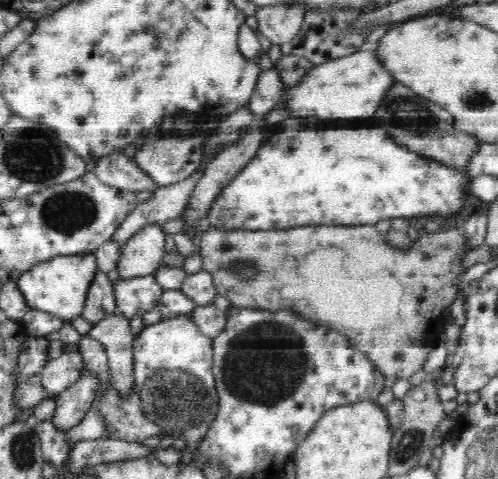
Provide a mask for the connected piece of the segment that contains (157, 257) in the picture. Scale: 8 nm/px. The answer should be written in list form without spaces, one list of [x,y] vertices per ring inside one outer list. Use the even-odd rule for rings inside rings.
[[[152,224],[136,232],[122,247],[117,269],[120,279],[155,275],[166,254],[166,232],[162,225]]]

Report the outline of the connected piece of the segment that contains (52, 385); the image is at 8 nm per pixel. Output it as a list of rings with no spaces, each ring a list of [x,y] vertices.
[[[64,343],[63,353],[59,357],[48,360],[41,372],[42,386],[48,397],[57,397],[68,386],[71,386],[81,376],[85,367],[83,357],[77,344]]]

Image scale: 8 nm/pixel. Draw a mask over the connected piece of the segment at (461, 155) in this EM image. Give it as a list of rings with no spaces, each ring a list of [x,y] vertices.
[[[395,82],[382,99],[376,111],[376,118],[384,124],[383,129],[387,135],[398,140],[400,146],[443,165],[464,169],[469,174],[467,166],[480,141],[458,130],[454,126],[453,116],[441,106],[418,96],[407,86]]]

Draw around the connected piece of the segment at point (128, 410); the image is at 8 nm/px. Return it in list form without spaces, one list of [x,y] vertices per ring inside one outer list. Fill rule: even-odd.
[[[180,314],[156,324],[144,325],[133,341],[133,356],[133,387],[125,399],[110,387],[111,384],[108,384],[103,393],[100,388],[95,392],[95,407],[102,415],[107,428],[103,438],[134,442],[152,436],[160,439],[164,436],[172,436],[174,439],[182,438],[187,448],[196,448],[218,414],[218,393],[212,370],[213,337],[204,336],[191,319],[191,315]]]

